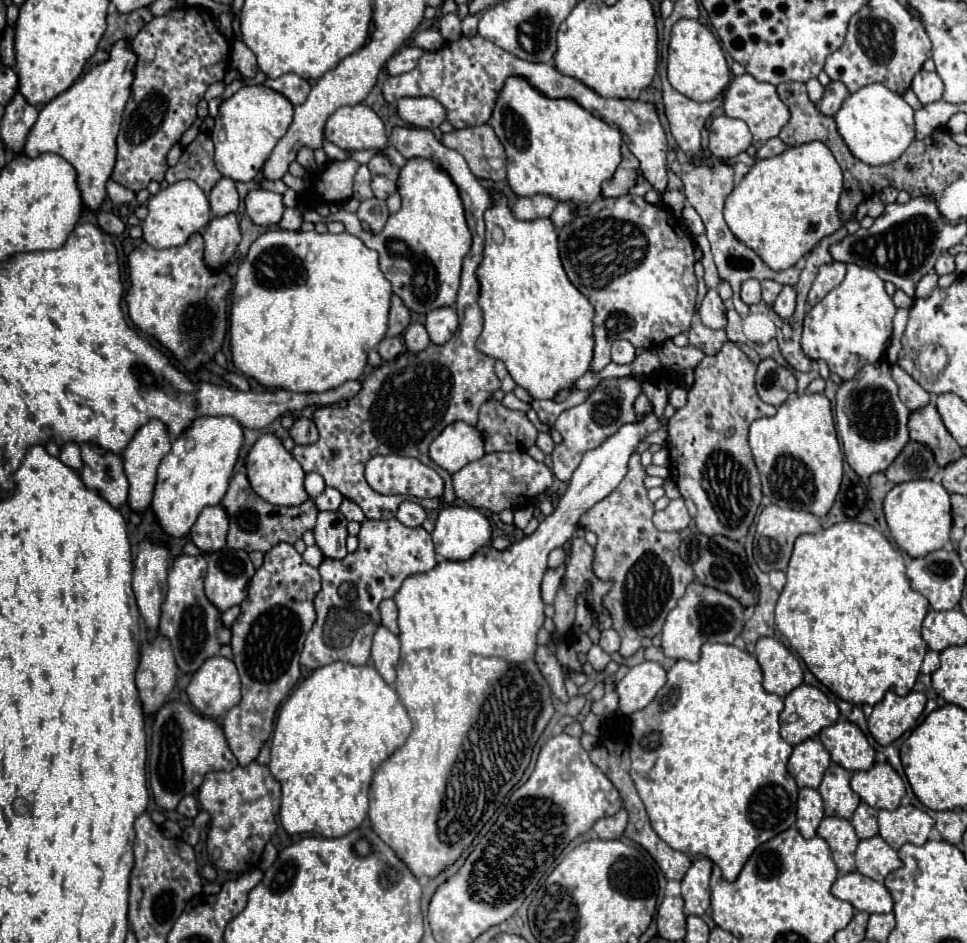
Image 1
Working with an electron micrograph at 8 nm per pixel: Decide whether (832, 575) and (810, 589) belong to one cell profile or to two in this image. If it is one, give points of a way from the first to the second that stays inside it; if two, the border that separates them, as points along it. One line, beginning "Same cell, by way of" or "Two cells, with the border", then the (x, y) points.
Same cell, by way of (818, 579)

